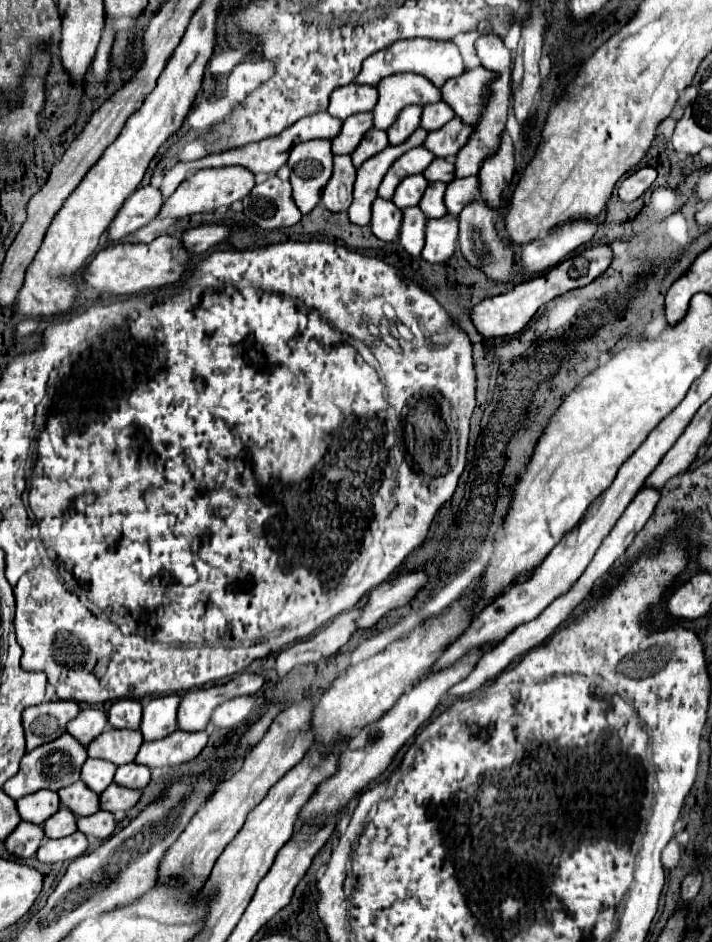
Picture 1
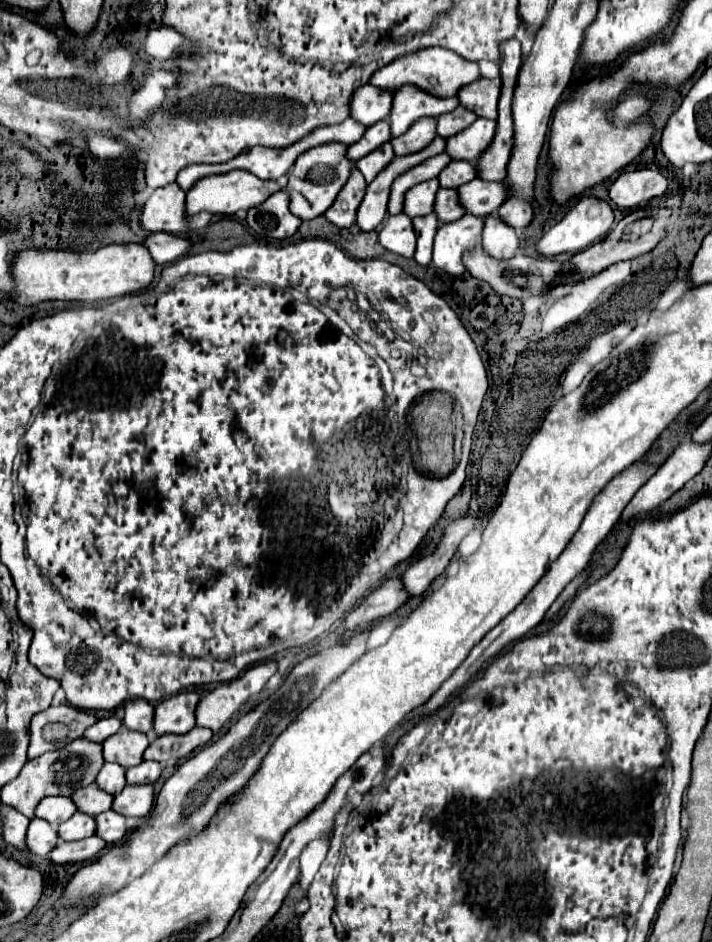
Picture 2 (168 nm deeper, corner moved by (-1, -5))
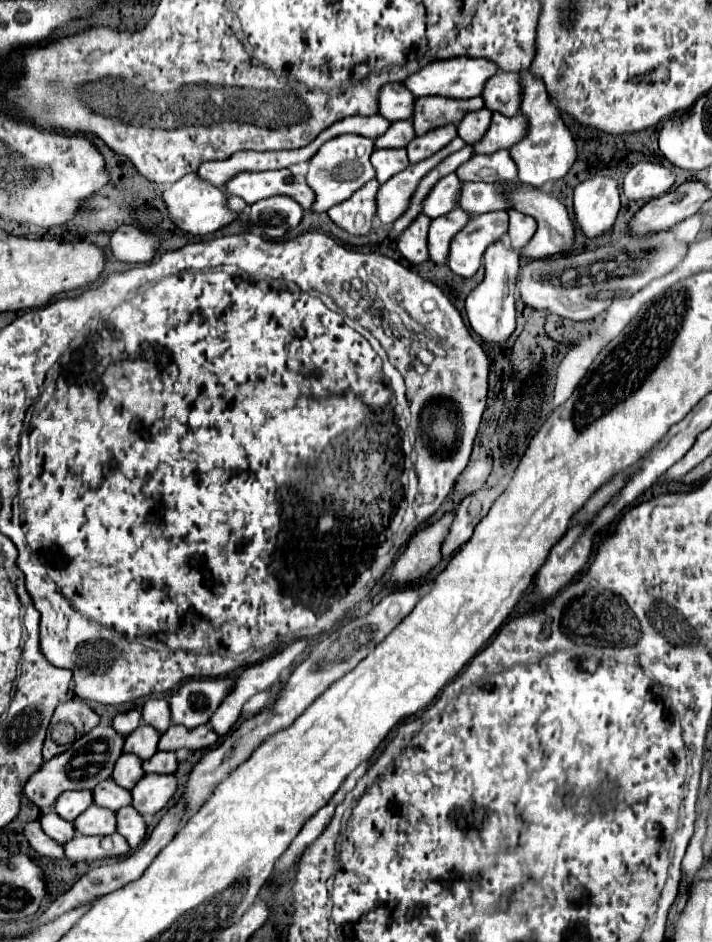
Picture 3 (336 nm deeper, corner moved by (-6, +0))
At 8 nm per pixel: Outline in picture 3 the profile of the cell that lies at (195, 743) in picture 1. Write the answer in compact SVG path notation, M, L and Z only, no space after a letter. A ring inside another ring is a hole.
M170 725L166 733L160 735L158 751L178 751L178 749L206 749L218 741L218 735L208 727L200 725L200 729L184 729L184 725Z

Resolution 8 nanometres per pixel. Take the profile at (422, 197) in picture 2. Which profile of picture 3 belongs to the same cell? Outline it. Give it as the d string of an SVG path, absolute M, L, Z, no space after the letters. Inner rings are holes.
M450 173L448 177L442 177L434 189L428 193L428 197L422 203L422 213L428 215L430 219L436 219L440 215L446 215L458 205L458 195L460 195L462 181Z

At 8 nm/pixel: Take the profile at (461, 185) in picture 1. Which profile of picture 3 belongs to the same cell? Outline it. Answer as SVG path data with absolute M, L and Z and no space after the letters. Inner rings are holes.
M520 183L520 189L516 189L516 209L522 211L522 213L528 213L530 217L534 217L536 223L538 223L536 233L542 233L542 237L532 237L532 241L520 251L520 255L526 255L530 259L542 259L542 257L556 255L560 251L568 251L572 247L574 225L568 217L566 207L552 193L548 193L544 189L536 189L532 185Z

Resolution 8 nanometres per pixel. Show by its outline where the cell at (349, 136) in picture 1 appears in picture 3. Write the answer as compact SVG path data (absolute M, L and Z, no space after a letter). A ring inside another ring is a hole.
M394 121L382 137L376 137L376 149L382 147L406 147L414 139L414 127L410 121Z

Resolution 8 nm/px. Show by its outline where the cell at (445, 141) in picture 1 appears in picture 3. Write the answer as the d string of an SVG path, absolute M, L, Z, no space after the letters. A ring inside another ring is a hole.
M494 113L488 133L484 133L484 137L476 141L472 149L476 149L476 153L488 153L488 155L500 149L510 149L514 143L518 143L524 137L524 133L526 133L524 115L518 113L514 117L506 117L502 113Z

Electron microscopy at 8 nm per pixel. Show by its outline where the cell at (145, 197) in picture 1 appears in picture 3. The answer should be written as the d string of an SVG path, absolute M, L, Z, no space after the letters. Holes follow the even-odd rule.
M188 173L180 181L166 187L162 193L162 199L166 203L166 209L168 209L172 223L192 235L214 233L238 217L234 211L226 209L226 193L222 193L218 187L198 179L194 173Z

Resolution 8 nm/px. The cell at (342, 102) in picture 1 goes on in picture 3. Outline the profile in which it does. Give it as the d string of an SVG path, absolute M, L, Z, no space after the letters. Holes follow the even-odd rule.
M386 83L378 93L378 113L388 121L410 119L414 95L402 83Z

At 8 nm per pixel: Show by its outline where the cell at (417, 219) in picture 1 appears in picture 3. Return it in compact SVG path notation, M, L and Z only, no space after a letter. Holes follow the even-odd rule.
M452 209L452 213L446 213L444 217L436 217L430 223L428 231L428 253L434 263L444 263L448 257L448 245L452 237L466 225L470 215L462 209Z

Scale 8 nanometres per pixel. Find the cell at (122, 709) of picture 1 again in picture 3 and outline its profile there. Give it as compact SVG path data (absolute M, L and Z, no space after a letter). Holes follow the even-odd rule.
M156 697L148 699L142 707L142 721L156 727L158 733L164 733L164 729L168 729L172 725L168 701L166 699L156 699Z

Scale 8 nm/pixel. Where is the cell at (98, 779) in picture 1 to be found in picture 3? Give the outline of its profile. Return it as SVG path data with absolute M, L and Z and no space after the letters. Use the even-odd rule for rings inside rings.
M124 753L116 759L114 771L112 771L112 779L124 787L124 789L132 789L136 785L136 781L144 775L142 771L142 761L132 755L132 753Z

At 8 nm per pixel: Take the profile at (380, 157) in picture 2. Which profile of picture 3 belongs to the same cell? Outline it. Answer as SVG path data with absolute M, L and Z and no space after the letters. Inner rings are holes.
M376 149L372 153L372 165L376 169L376 181L386 183L392 175L410 165L406 149Z

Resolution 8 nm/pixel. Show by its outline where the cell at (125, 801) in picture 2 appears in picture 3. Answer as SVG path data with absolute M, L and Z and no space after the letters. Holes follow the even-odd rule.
M144 775L132 789L132 807L140 815L154 815L172 799L176 791L174 775Z

